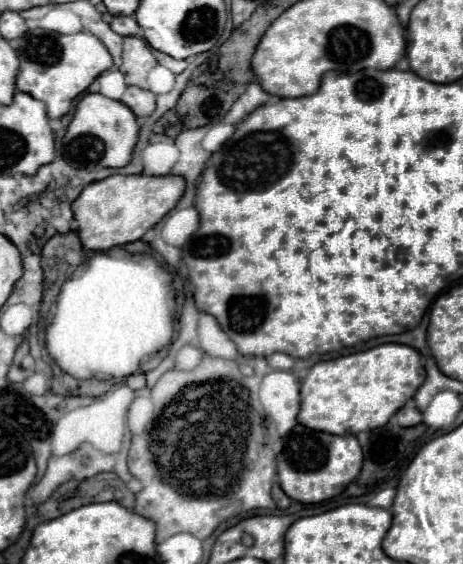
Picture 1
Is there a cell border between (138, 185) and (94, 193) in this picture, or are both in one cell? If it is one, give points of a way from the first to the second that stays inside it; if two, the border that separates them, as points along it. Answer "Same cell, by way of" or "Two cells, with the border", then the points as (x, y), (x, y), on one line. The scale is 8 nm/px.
Same cell, by way of (117, 200)

